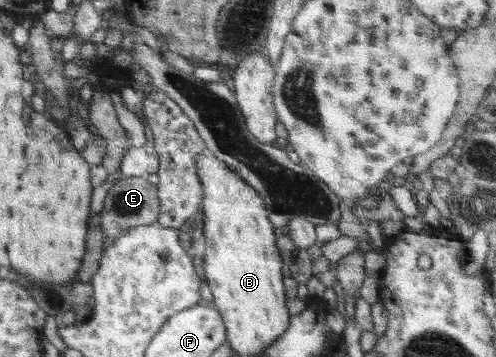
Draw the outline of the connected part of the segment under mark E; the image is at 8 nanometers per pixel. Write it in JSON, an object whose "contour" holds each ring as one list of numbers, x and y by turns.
{"contour":[[146,176,120,177,115,180,111,190,111,193,105,197,103,208,99,212,99,223,101,223,104,237,116,239,135,226,157,223,157,218,161,214,157,187,150,183]]}

